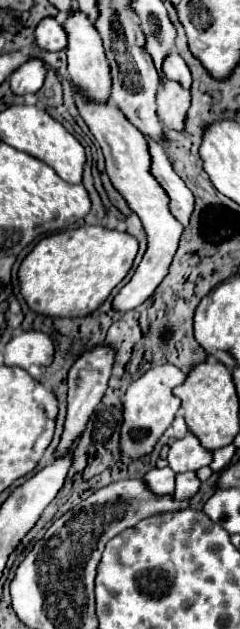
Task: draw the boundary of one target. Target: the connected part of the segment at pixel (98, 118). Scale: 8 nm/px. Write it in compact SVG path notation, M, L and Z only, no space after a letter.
M77 96L75 104L79 108L79 114L87 122L91 134L97 138L97 142L103 148L105 169L113 186L127 200L129 208L141 218L141 224L147 232L147 240L149 240L147 252L145 252L141 264L137 266L135 276L129 280L129 284L123 286L123 290L113 300L113 306L119 312L127 312L127 310L133 310L139 304L143 304L155 292L155 288L161 284L161 280L167 276L169 264L179 248L179 238L181 238L183 226L179 224L179 220L175 220L175 216L169 210L167 192L151 176L151 154L149 154L145 136L131 122L127 122L123 112L119 112L119 108L115 108L115 104L111 104L111 102L107 102L107 104L91 102L89 104L87 100Z

